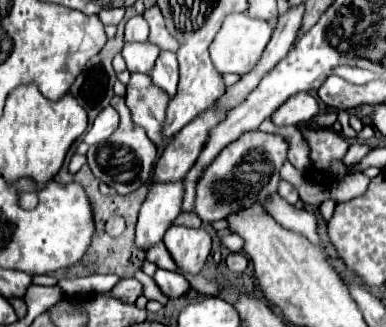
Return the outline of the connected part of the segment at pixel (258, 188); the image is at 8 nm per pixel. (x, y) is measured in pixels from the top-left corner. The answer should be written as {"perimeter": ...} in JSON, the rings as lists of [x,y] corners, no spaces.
{"perimeter":[[[260,130],[244,132],[236,142],[228,144],[202,172],[196,184],[194,214],[204,222],[216,222],[228,218],[234,212],[252,208],[254,204],[266,204],[272,194],[278,192],[280,168],[288,162],[288,140],[278,134],[266,134]]]}

